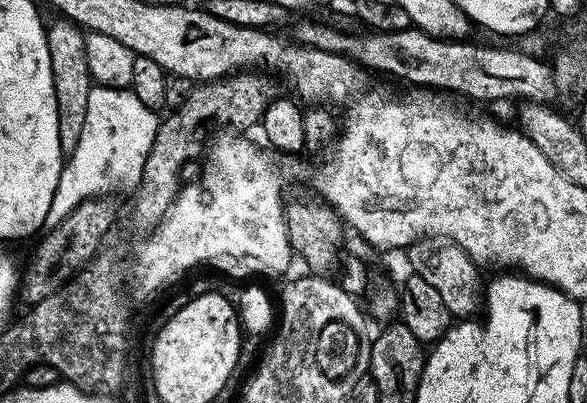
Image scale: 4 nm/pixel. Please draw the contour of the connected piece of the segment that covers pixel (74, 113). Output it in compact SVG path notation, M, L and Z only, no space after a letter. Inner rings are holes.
M64 16L56 20L58 22L48 23L45 35L47 48L51 52L51 76L55 84L55 104L59 112L59 144L62 155L68 156L75 152L75 144L79 144L79 136L87 117L87 100L95 89L95 83L87 64L87 48L82 29Z

